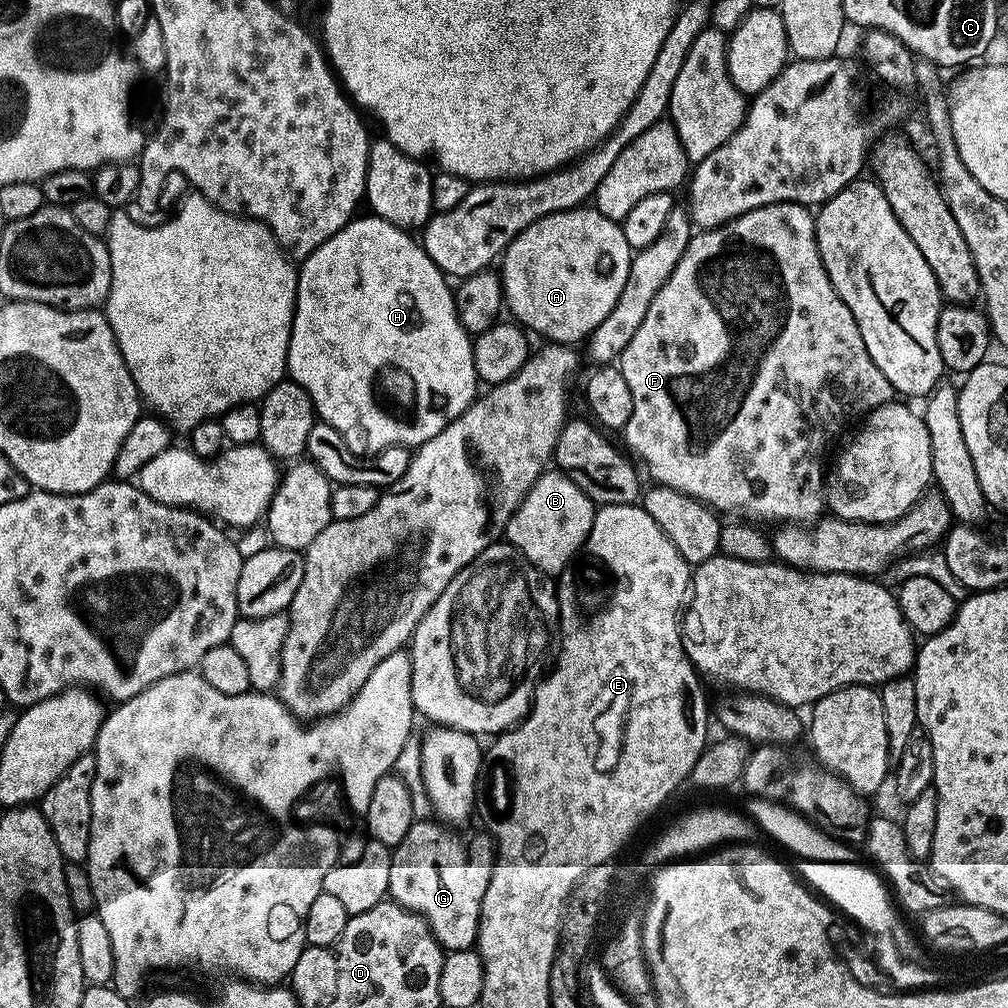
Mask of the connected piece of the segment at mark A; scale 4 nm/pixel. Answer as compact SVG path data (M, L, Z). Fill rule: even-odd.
M581 206L538 218L538 222L526 226L526 230L510 242L499 265L498 275L507 311L512 311L517 316L513 317L529 333L545 336L545 341L579 345L579 340L580 343L587 341L606 314L614 310L614 302L618 302L618 294L622 294L622 286L626 286L626 274L630 274L633 255L634 249L626 242L623 227L597 212L595 207Z

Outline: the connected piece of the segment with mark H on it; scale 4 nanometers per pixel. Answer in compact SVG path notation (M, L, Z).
M367 214L359 220L353 218L346 227L338 230L318 250L302 261L296 277L296 313L288 343L287 375L295 380L312 400L315 415L325 424L343 434L348 443L361 453L368 454L381 448L419 446L434 438L450 422L454 422L471 406L478 395L478 377L474 366L473 337L464 329L458 318L456 298L449 277L426 254L423 243L405 229L386 222L375 214Z

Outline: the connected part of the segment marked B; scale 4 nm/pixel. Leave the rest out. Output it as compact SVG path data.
M546 470L530 486L518 510L508 519L507 543L545 574L563 573L586 542L596 508L592 499L559 470Z

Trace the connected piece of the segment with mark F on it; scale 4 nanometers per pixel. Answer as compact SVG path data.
M767 204L761 208L750 210L738 218L734 218L722 228L705 228L697 231L693 235L690 246L686 246L686 254L682 254L682 258L678 258L678 266L674 266L674 274L670 274L670 278L666 278L666 286L662 286L658 290L658 294L654 295L654 300L650 304L646 318L643 319L642 324L634 334L634 339L630 341L630 346L626 346L626 350L620 355L618 367L622 378L626 378L626 383L630 385L630 398L634 398L634 410L630 414L630 422L626 422L626 426L622 429L622 436L624 436L624 442L629 448L627 448L627 451L639 461L642 468L642 463L644 463L645 469L643 468L643 471L646 473L646 476L646 471L648 471L649 478L657 485L673 488L682 494L692 496L695 500L700 500L702 503L707 504L709 508L717 513L725 514L724 512L729 512L729 517L743 518L748 522L780 520L776 522L779 522L781 525L802 524L808 526L821 519L826 512L826 460L824 464L824 455L827 454L828 447L832 444L832 439L851 422L852 416L858 415L857 417L863 418L872 409L883 404L893 403L894 400L894 391L890 382L886 380L882 371L878 370L878 366L874 364L870 354L867 353L866 345L862 340L861 331L858 330L858 323L855 322L854 315L850 312L849 306L846 306L846 303L842 302L842 298L835 293L834 286L826 274L826 266L822 266L822 258L818 254L818 242L816 241L816 222L813 213L803 204Z

